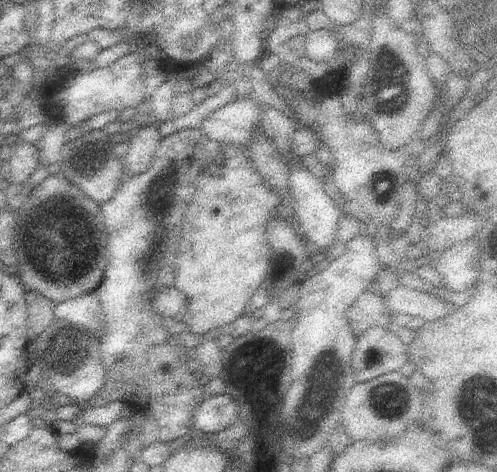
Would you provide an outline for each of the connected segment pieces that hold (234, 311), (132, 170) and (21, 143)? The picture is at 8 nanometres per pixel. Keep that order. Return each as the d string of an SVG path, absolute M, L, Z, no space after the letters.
M224 143L214 148L224 153L224 163L218 165L211 156L208 168L200 174L194 200L190 202L182 221L182 234L178 245L178 260L174 286L186 296L186 310L182 322L190 328L190 332L204 336L210 330L222 325L231 325L244 316L250 308L250 302L258 288L267 279L268 267L272 256L272 248L268 244L266 226L278 214L278 206L282 204L280 196L266 180L260 178L258 169L252 159L248 160L240 146Z
M154 124L140 127L137 134L129 140L129 149L122 158L128 169L128 176L140 176L153 165L162 140L159 127Z
M19 140L13 146L9 159L12 183L18 184L18 186L30 184L30 179L34 176L34 172L41 165L38 149L34 144L30 144L24 140Z

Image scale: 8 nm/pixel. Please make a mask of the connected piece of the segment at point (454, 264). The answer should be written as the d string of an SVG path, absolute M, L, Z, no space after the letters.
M468 238L460 246L444 251L436 265L436 274L450 290L462 292L476 284L481 256L477 240Z

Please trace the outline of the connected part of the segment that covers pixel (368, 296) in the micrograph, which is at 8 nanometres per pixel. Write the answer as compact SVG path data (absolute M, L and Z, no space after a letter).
M370 290L358 296L356 302L350 308L348 316L352 320L352 330L354 330L356 338L360 338L370 326L384 324L390 318L388 308L384 306L382 295Z

